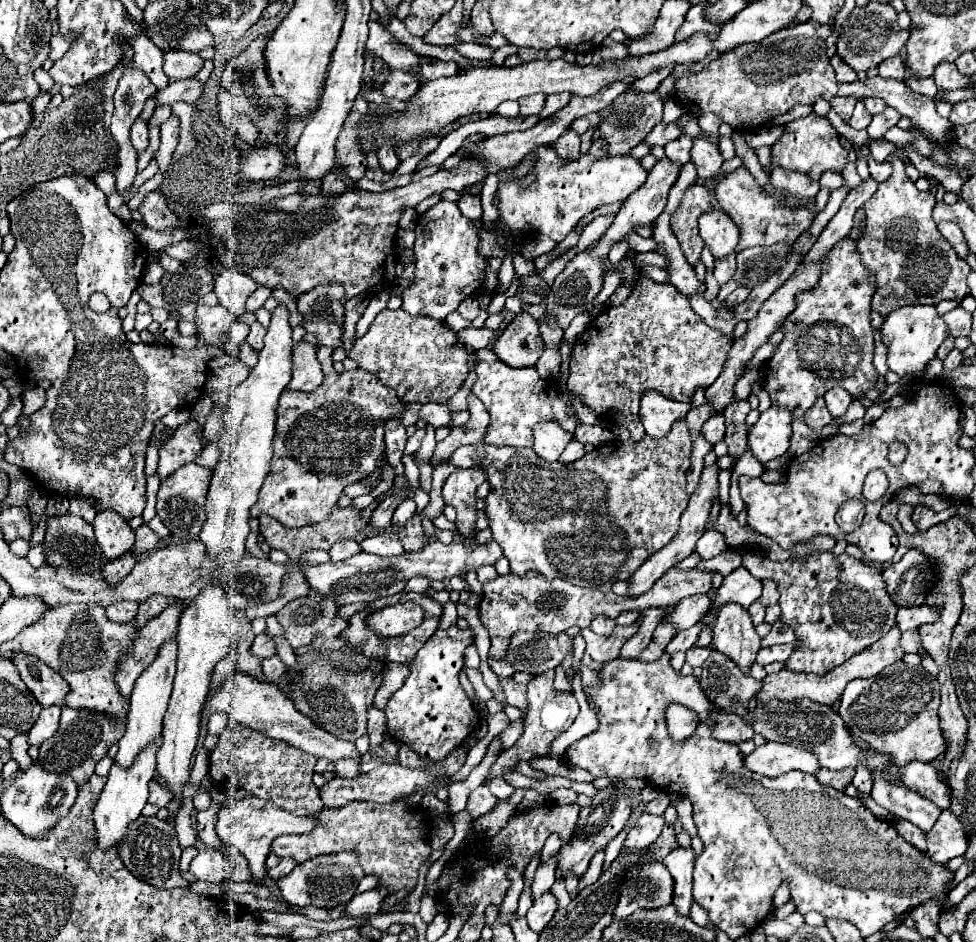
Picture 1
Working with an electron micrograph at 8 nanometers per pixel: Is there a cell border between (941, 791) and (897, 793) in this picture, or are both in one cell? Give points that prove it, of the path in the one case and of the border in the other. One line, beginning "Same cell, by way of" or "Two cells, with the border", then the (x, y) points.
Two cells, with the border (895, 766), (889, 772), (890, 777), (899, 778), (907, 788), (921, 793), (921, 796), (934, 802), (942, 811)

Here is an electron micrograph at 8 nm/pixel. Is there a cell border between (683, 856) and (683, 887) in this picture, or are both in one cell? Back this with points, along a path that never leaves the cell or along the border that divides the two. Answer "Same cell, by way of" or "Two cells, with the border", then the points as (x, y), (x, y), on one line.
Same cell, by way of (681, 872)

